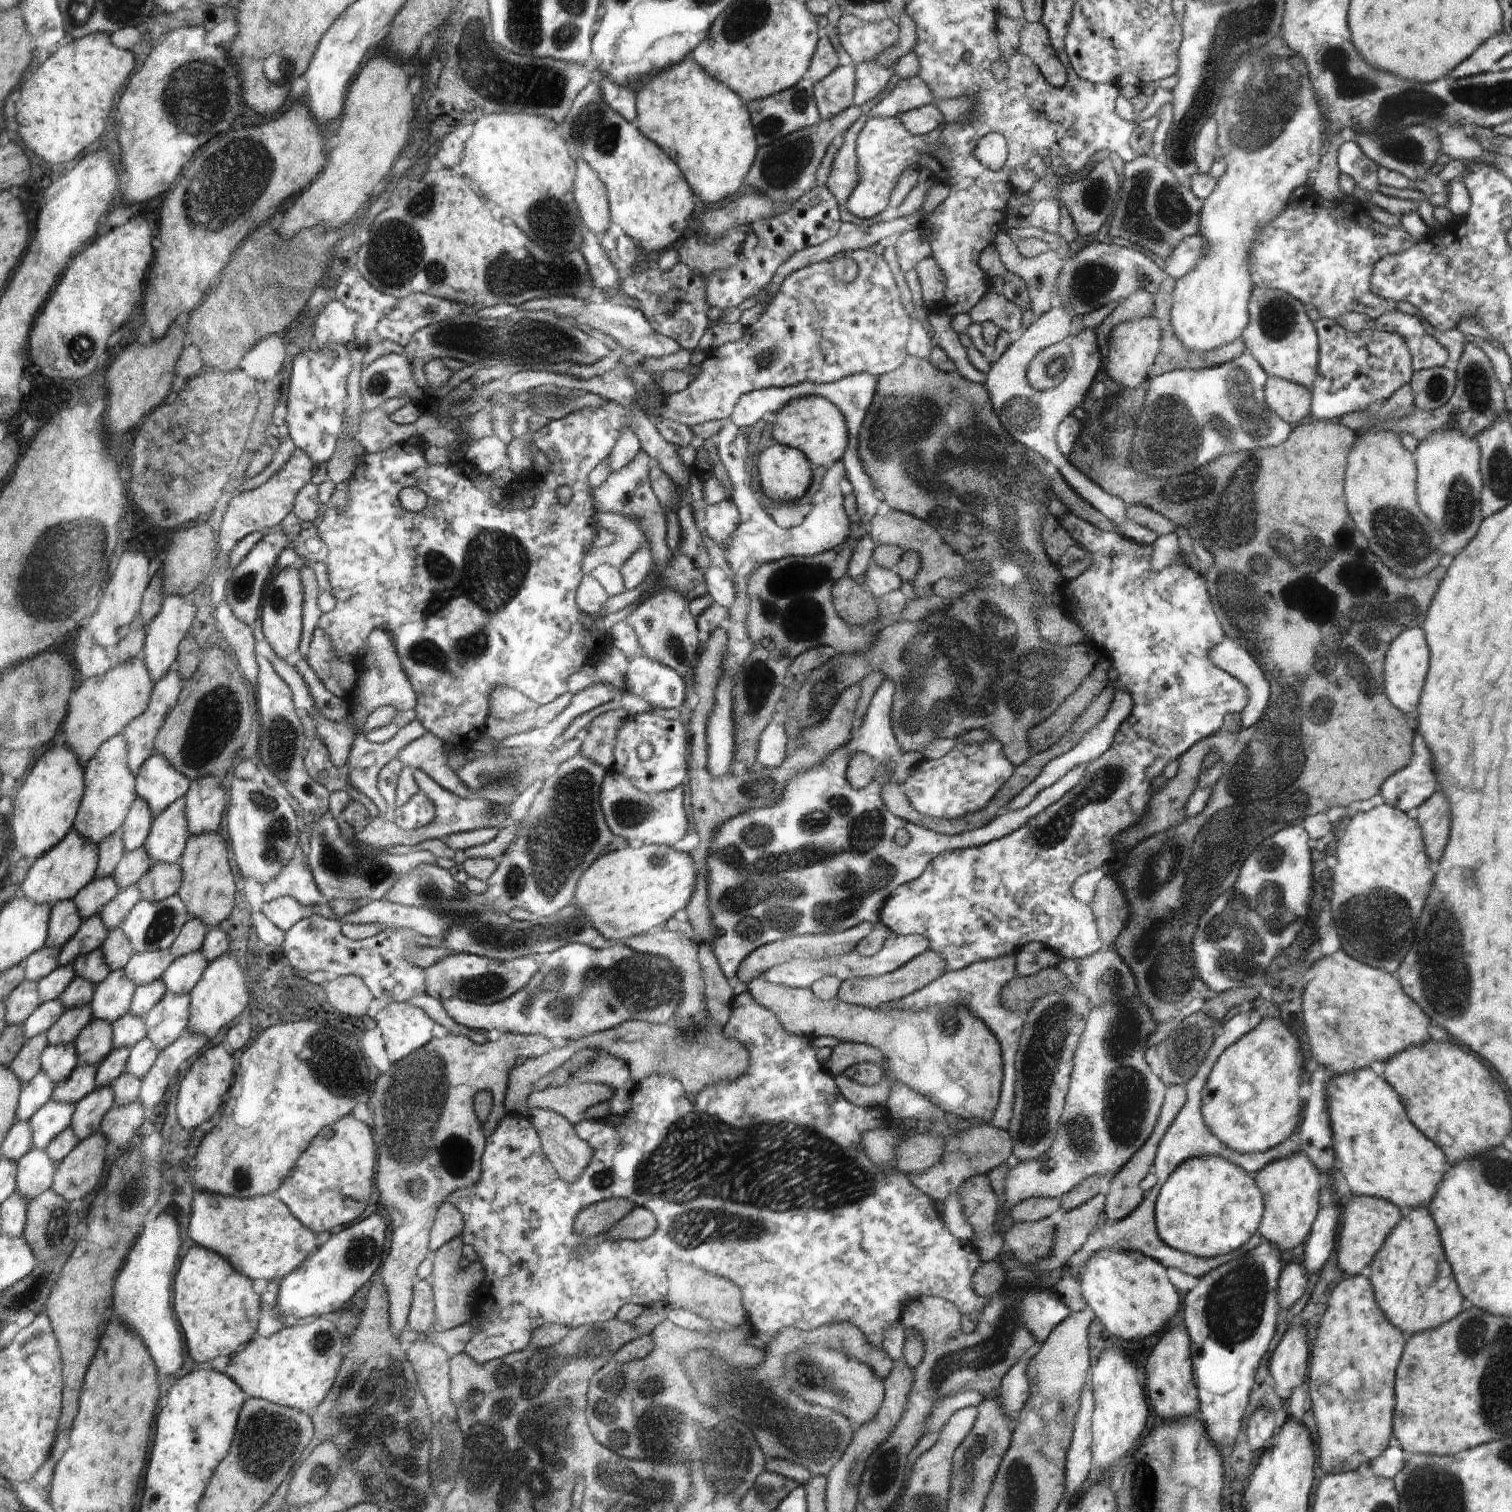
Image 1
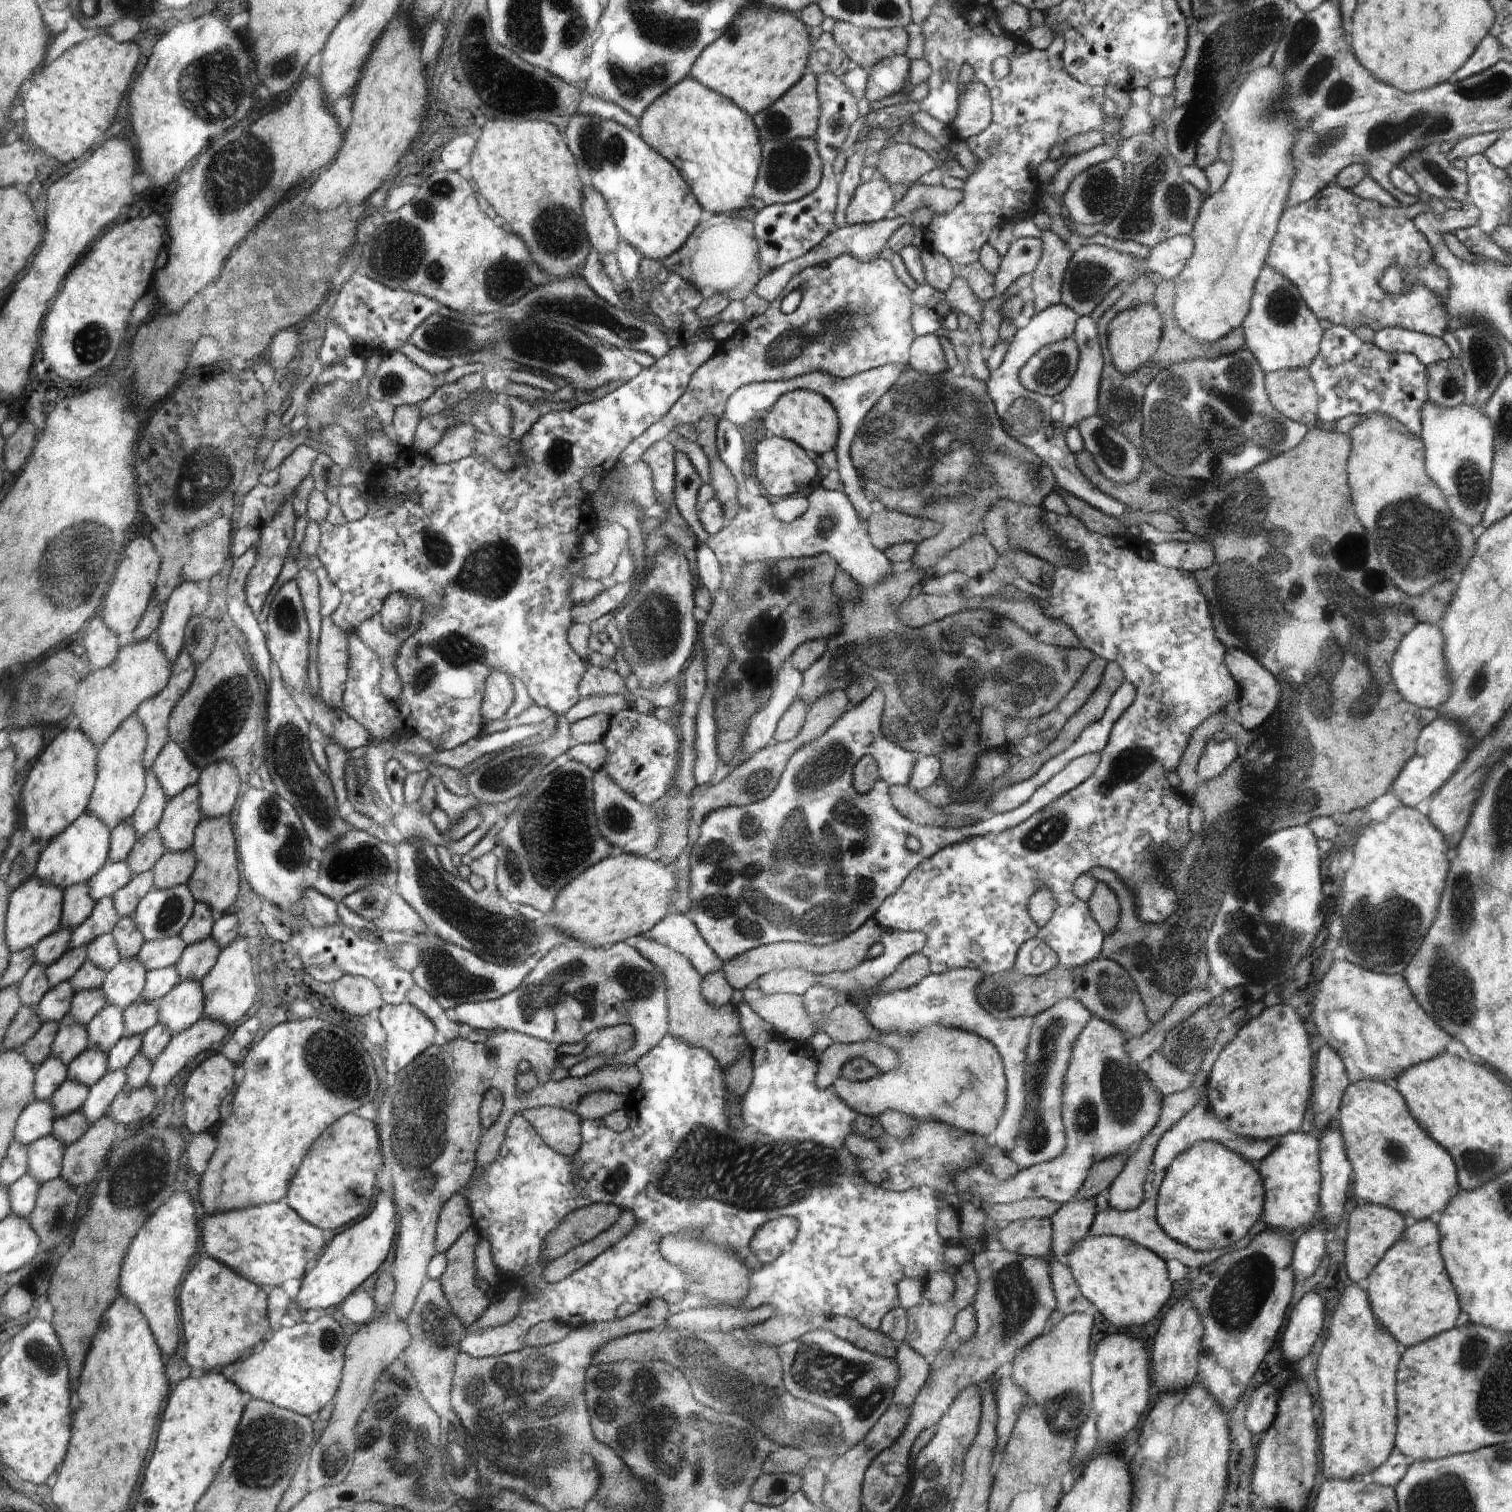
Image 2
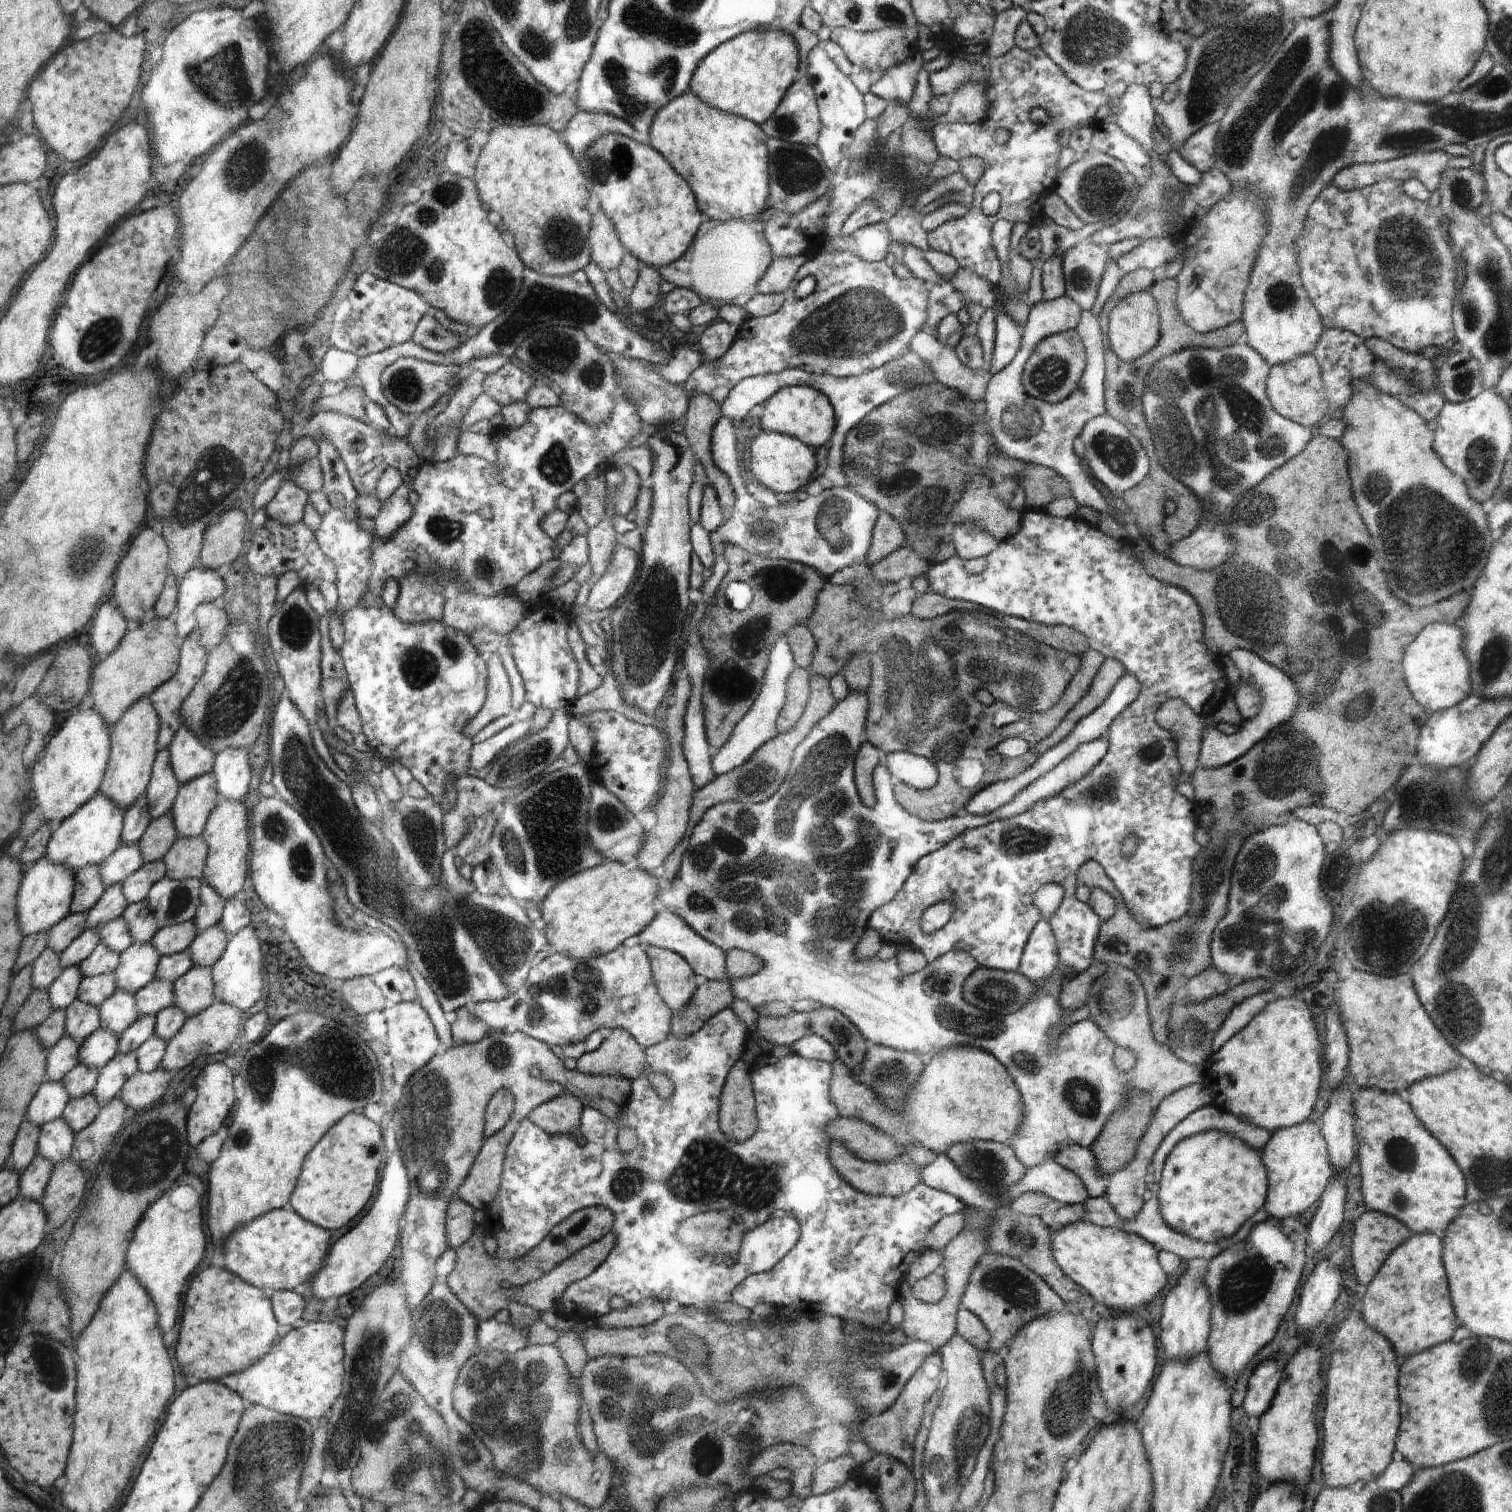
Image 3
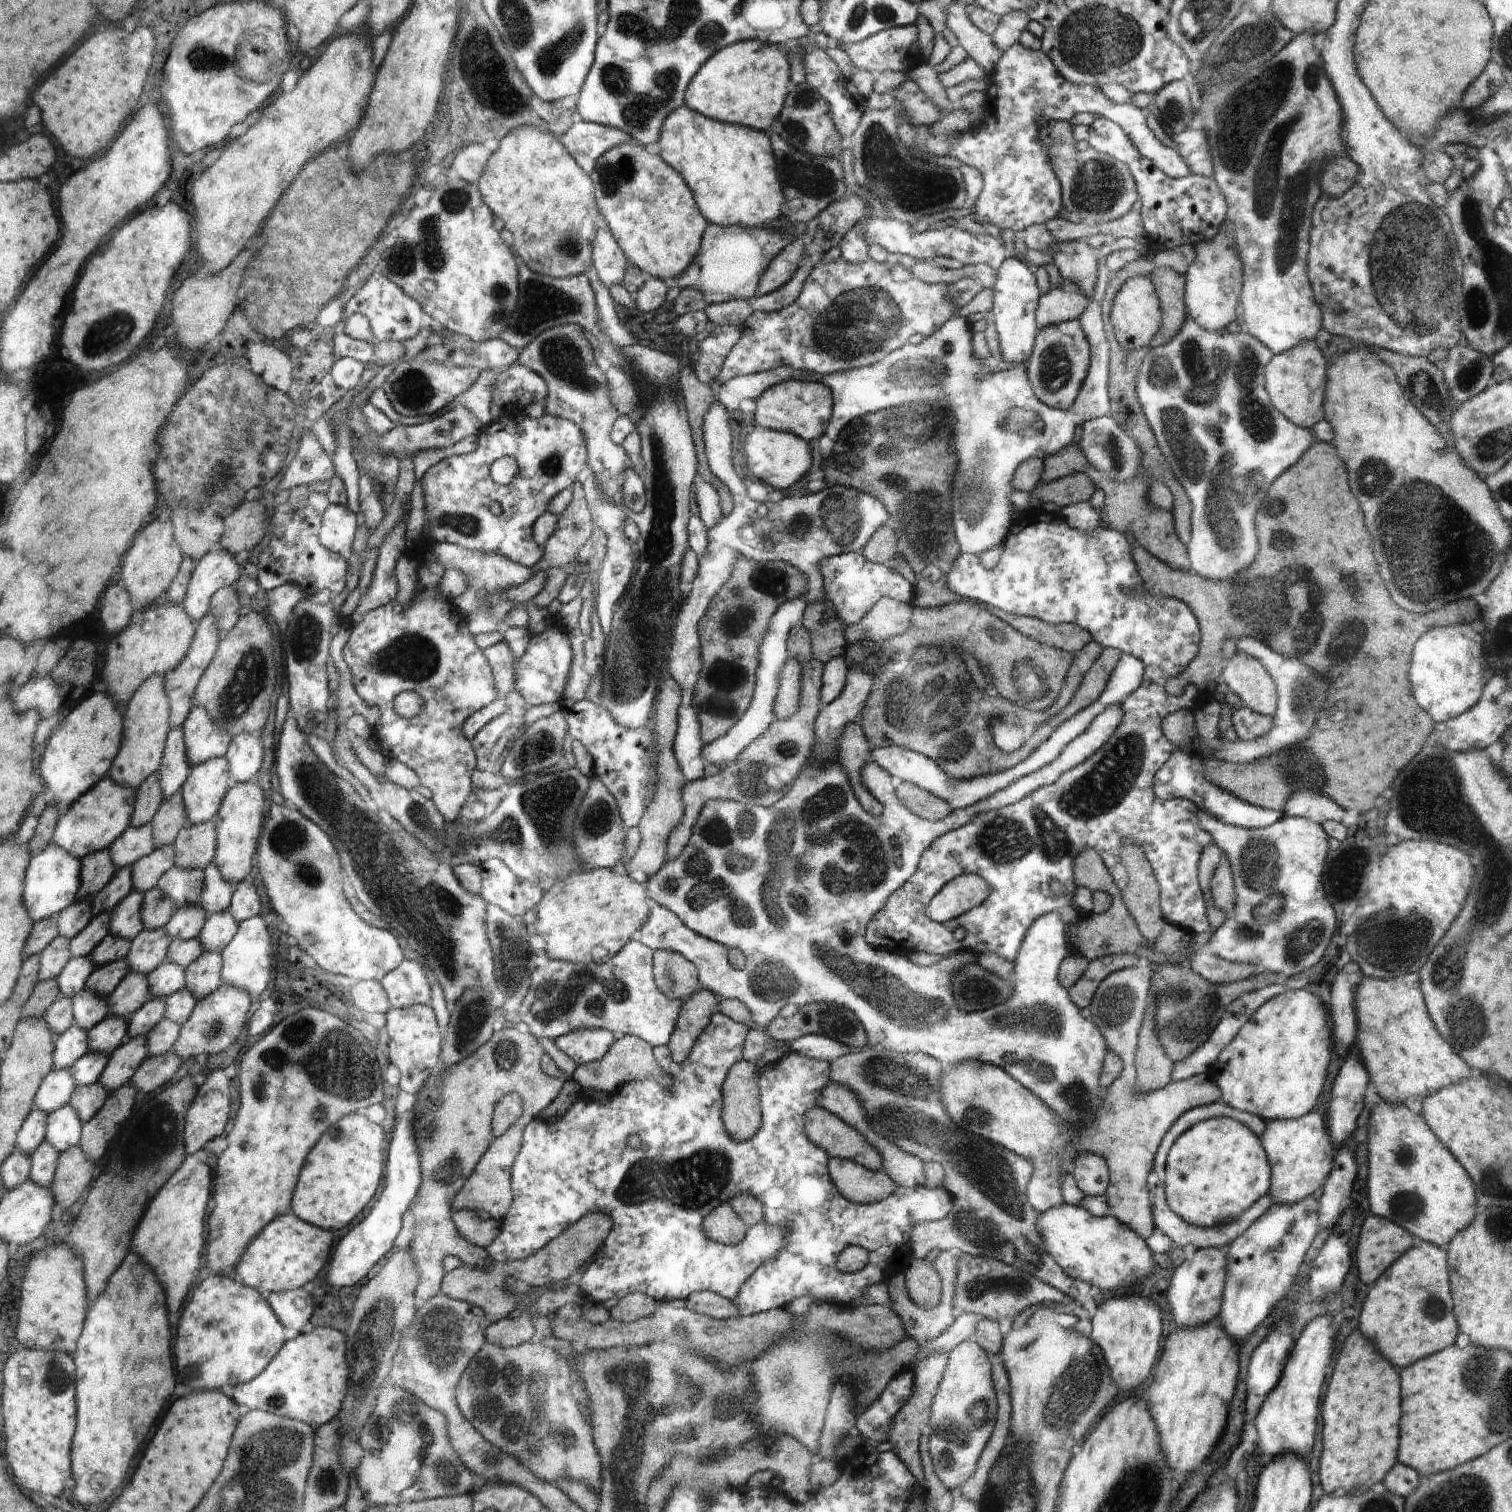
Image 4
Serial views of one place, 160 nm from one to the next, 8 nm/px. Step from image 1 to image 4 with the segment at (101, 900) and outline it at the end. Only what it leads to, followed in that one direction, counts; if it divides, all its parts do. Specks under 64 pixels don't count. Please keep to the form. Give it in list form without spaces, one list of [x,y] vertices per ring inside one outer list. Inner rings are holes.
[[[151,823],[145,824],[141,827],[128,827],[122,836],[119,836],[108,848],[110,850],[113,864],[116,866],[116,870],[120,870],[124,867],[132,868],[133,864],[143,856],[150,854],[155,849],[153,843],[153,828]]]

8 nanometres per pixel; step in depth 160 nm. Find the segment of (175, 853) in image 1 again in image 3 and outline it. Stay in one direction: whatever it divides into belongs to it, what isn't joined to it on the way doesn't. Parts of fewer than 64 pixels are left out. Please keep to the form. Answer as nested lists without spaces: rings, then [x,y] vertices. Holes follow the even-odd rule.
[[[212,771],[179,786],[171,812],[180,837],[198,837],[219,804],[217,775]]]

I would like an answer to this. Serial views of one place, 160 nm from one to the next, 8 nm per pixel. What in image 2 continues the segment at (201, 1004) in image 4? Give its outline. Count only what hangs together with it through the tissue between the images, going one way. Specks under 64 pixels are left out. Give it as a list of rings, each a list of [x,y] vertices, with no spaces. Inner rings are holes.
[[[206,1016],[198,1019],[192,1026],[174,1034],[166,1048],[151,1062],[152,1066],[147,1084],[154,1090],[162,1092],[163,1086],[168,1085],[172,1078],[188,1064],[188,1058],[194,1058],[202,1052],[210,1051],[212,1044],[222,1044],[226,1034],[228,1034],[228,1030],[226,1030],[226,1025],[223,1022],[215,1021]]]

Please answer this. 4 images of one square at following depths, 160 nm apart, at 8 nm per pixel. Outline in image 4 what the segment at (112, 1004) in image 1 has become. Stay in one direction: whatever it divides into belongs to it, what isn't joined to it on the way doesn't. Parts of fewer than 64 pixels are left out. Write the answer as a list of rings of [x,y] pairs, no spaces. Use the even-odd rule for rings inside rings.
[[[165,927],[159,929],[142,929],[138,936],[131,940],[127,954],[130,972],[147,975],[167,958],[171,936]]]

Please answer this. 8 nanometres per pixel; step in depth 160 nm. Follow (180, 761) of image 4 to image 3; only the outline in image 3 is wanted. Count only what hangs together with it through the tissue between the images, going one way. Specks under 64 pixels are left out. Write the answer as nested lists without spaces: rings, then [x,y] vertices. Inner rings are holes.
[[[168,749],[159,750],[153,764],[153,773],[147,786],[151,820],[168,813],[179,791],[179,780],[170,762]]]

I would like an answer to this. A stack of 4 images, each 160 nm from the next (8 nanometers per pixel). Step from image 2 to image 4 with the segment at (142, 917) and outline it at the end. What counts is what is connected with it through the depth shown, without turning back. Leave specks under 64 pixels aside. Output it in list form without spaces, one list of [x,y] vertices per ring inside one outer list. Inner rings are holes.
[[[173,865],[157,882],[157,886],[171,901],[175,908],[193,905],[201,900],[204,892],[205,873],[199,868],[184,868]]]

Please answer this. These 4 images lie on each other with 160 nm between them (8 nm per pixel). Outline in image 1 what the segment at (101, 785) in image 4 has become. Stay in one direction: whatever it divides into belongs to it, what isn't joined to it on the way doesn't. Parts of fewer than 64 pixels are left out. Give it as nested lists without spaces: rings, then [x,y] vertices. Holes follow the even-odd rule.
[[[74,828],[56,848],[35,860],[29,877],[23,884],[22,895],[39,903],[53,905],[60,901],[75,899],[82,888],[96,878],[99,860],[97,844]]]

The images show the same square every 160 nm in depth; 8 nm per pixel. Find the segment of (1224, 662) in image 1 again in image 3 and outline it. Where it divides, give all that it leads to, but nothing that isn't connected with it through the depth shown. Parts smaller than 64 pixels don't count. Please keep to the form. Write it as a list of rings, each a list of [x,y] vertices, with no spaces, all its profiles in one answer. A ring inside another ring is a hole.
[[[1237,648],[1228,654],[1232,662],[1236,664],[1240,671],[1240,679],[1249,682],[1259,690],[1263,703],[1259,713],[1250,720],[1244,720],[1242,727],[1237,732],[1226,735],[1222,734],[1214,724],[1207,723],[1201,734],[1201,749],[1199,752],[1199,766],[1208,768],[1218,768],[1235,761],[1244,753],[1247,753],[1257,742],[1266,738],[1277,726],[1287,723],[1293,718],[1293,714],[1298,706],[1298,690],[1294,686],[1294,681],[1290,680],[1284,672],[1280,672],[1278,667],[1266,662],[1255,652]]]

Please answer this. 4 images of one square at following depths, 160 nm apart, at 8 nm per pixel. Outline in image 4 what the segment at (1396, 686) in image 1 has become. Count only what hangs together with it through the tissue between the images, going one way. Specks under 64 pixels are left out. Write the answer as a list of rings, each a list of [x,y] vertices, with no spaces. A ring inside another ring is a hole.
[[[1454,623],[1430,629],[1415,642],[1410,680],[1416,700],[1440,725],[1466,712],[1482,696],[1484,685],[1492,678],[1493,671],[1480,634],[1470,623]]]

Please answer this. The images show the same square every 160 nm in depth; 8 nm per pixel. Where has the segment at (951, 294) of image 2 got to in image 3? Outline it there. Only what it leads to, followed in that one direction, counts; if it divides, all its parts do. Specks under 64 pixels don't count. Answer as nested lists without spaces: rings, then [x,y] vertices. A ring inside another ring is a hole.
[[[959,266],[948,281],[964,296],[966,307],[971,304],[978,304],[986,309],[995,306],[996,295],[994,289],[991,290],[992,285],[973,270]]]

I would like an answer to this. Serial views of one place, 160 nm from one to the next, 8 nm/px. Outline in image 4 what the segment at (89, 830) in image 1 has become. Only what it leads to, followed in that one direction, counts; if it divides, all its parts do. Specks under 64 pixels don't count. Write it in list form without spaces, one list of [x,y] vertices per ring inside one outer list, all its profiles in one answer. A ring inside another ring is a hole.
[[[165,675],[148,678],[128,702],[124,717],[124,739],[108,776],[118,784],[136,790],[151,774],[158,772],[164,754],[169,723],[169,695],[165,691]]]

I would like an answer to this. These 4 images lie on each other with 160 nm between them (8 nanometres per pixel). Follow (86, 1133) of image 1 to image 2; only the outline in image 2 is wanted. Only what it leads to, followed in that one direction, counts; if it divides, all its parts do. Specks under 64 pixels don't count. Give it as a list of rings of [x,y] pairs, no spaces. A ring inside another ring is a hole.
[[[125,1068],[122,1070],[108,1071],[98,1082],[95,1082],[88,1091],[81,1111],[89,1124],[96,1122],[101,1116],[109,1112],[109,1106],[124,1089],[127,1083]]]

